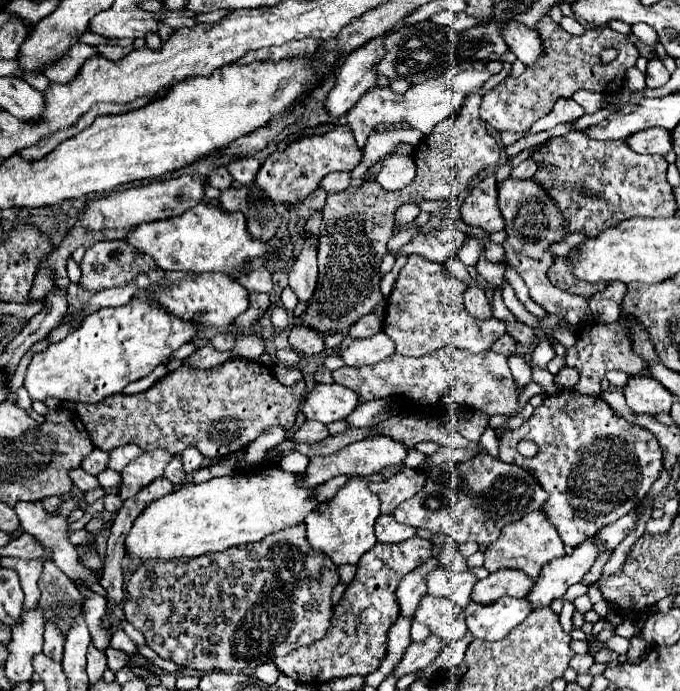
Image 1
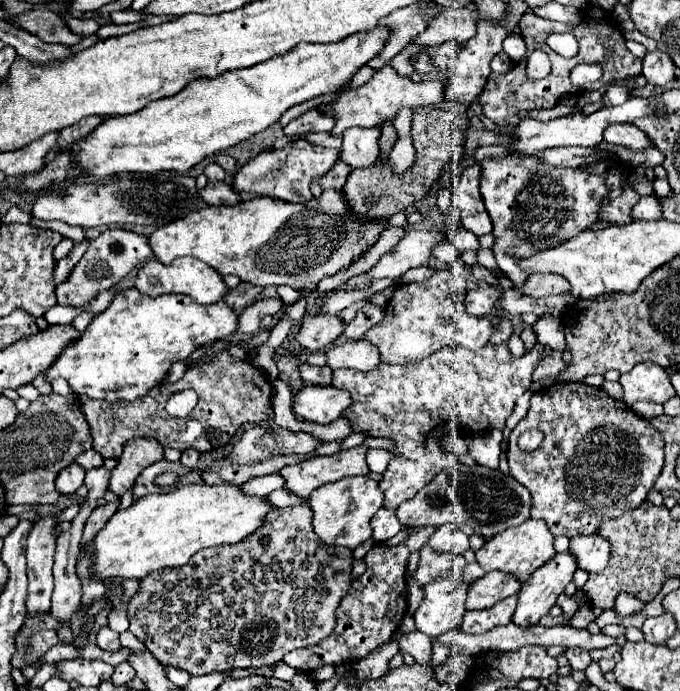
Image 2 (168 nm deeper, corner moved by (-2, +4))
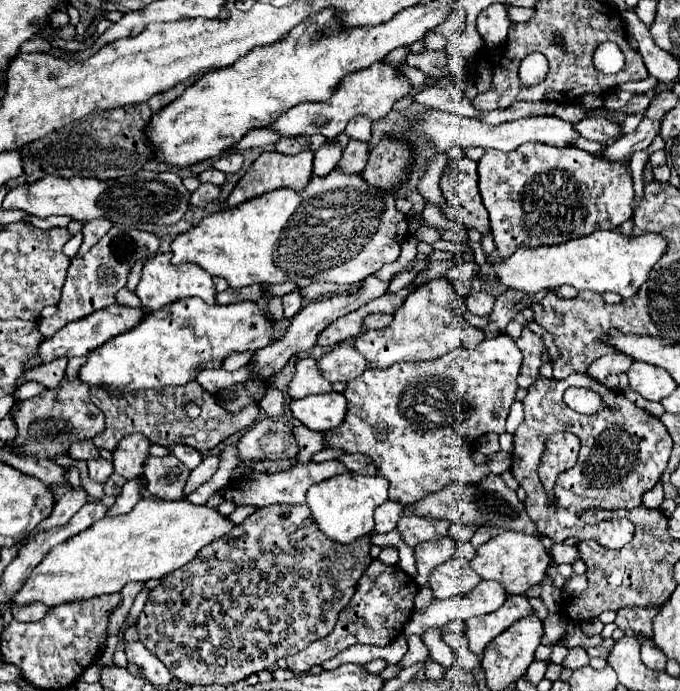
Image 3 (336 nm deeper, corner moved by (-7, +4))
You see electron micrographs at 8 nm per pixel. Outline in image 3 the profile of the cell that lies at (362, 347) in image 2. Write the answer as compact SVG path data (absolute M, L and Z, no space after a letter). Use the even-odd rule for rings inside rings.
M354 346L334 348L332 352L328 352L326 356L320 358L318 366L320 366L324 378L330 382L336 382L336 380L348 382L368 368L366 358Z

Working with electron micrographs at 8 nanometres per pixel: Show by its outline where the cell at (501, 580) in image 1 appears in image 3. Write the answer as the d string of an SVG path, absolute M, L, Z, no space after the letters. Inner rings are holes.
M482 580L472 592L460 598L432 600L424 612L414 612L404 628L404 634L422 634L430 626L446 626L452 620L468 620L472 616L484 616L498 610L508 600L506 588L496 580Z

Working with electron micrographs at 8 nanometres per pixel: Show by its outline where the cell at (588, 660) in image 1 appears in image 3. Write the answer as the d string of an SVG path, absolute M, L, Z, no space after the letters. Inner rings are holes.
M576 646L576 648L570 648L570 652L568 652L568 656L564 658L562 666L564 666L564 668L572 668L572 670L576 670L576 668L586 666L588 662L590 662L590 658L588 658L586 650L584 650L582 646Z

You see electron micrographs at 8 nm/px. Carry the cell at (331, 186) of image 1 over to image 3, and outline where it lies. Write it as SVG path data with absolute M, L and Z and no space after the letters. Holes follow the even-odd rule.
M354 116L348 126L346 126L346 134L350 140L358 140L358 142L370 142L370 126L372 126L372 120L366 118L366 116Z

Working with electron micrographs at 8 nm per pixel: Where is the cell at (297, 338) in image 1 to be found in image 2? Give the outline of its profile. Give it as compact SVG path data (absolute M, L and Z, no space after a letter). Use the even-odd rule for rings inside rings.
M317 314L317 316L305 316L301 330L299 330L299 344L311 352L317 352L331 342L335 342L345 330L345 322L341 316L331 314Z

